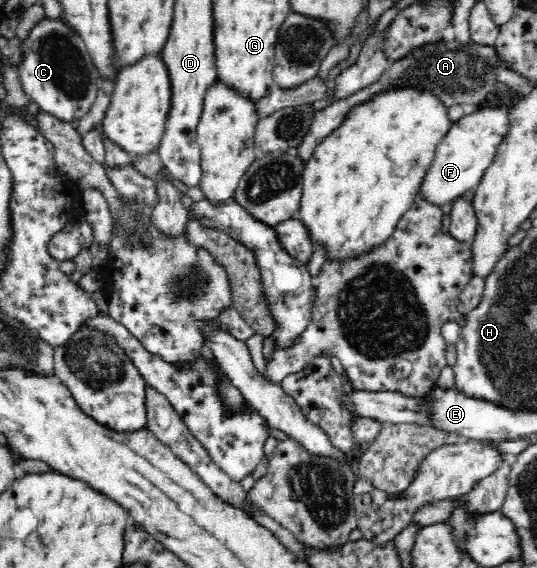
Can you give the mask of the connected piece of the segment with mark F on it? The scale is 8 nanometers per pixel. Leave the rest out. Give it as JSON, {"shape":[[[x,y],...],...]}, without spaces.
{"shape":[[[505,108],[469,110],[462,119],[452,124],[444,139],[435,147],[435,155],[423,177],[418,195],[431,205],[443,207],[472,189],[477,189],[497,153],[497,145],[509,131],[509,111]]]}

